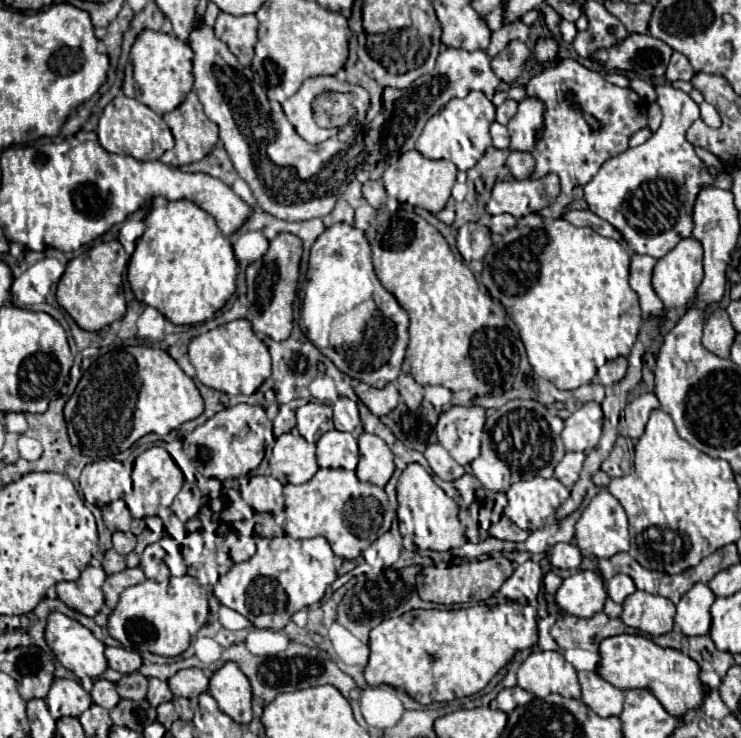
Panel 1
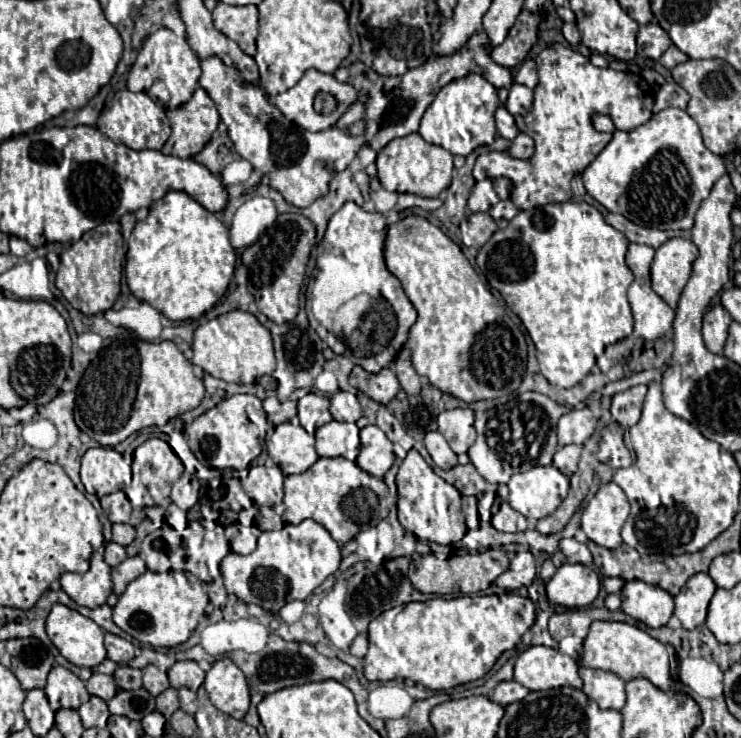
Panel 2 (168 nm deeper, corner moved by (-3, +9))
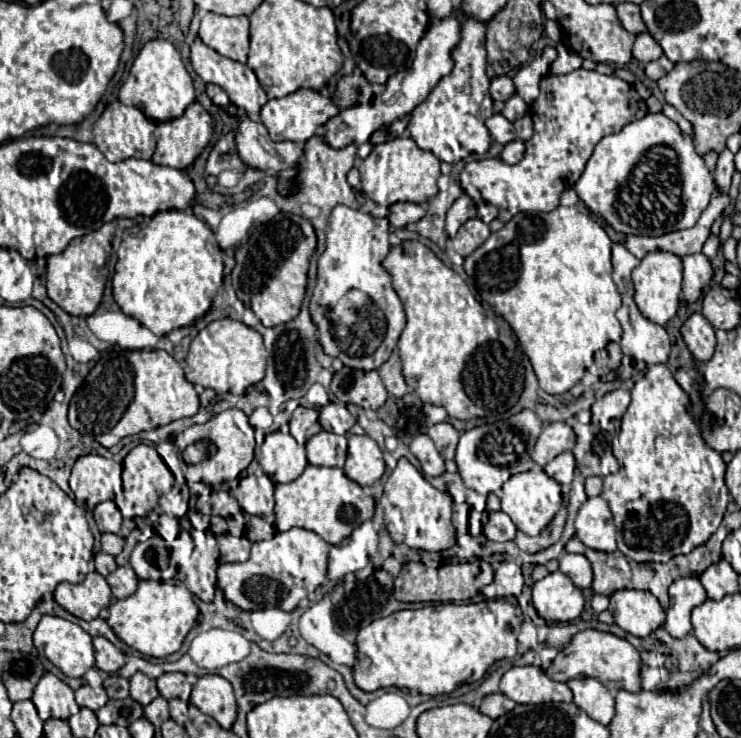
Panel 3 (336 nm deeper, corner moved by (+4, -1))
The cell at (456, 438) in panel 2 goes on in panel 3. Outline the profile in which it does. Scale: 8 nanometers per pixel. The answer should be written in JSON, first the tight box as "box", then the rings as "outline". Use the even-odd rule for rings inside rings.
{"box":[427,422,459,460],"outline":[[[449,422],[433,424],[427,434],[435,442],[437,450],[441,452],[441,456],[445,460],[453,460],[455,458],[455,448],[457,448],[457,442],[459,442],[459,432]]]}

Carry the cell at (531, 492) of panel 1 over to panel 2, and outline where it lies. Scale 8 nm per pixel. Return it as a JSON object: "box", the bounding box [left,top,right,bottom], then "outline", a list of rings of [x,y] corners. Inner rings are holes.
{"box":[508,466,570,520],"outline":[[[536,466],[528,472],[514,474],[508,488],[510,506],[526,518],[540,520],[560,506],[567,497],[570,482],[554,466]]]}

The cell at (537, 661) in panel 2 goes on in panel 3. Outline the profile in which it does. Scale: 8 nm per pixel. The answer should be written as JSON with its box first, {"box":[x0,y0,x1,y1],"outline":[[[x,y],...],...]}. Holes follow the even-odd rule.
{"box":[501,666,573,704],"outline":[[[513,666],[501,678],[501,692],[517,704],[571,702],[573,694],[563,682],[551,680],[539,666]]]}

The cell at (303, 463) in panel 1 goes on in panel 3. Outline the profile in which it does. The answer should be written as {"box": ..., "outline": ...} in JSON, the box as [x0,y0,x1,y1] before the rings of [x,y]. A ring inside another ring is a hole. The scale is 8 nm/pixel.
{"box":[259,432,307,482],"outline":[[[273,432],[265,436],[259,464],[271,480],[293,482],[307,466],[305,446],[297,444],[291,434]]]}

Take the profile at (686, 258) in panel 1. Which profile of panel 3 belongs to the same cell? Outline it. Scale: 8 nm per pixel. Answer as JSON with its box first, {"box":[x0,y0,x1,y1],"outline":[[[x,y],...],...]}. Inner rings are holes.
{"box":[633,252,683,324],"outline":[[[649,252],[641,264],[633,270],[633,284],[635,284],[635,304],[639,310],[655,324],[667,324],[679,308],[679,294],[681,294],[681,278],[683,278],[683,262],[677,254],[669,252]]]}

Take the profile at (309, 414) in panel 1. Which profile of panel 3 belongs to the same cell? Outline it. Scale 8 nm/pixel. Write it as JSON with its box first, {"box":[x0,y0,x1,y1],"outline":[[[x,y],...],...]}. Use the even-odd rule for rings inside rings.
{"box":[289,406,321,446],"outline":[[[299,406],[293,416],[291,416],[291,422],[289,422],[289,428],[291,428],[291,436],[301,444],[305,446],[305,442],[319,434],[321,432],[321,426],[317,422],[317,410],[315,408],[303,408]]]}

